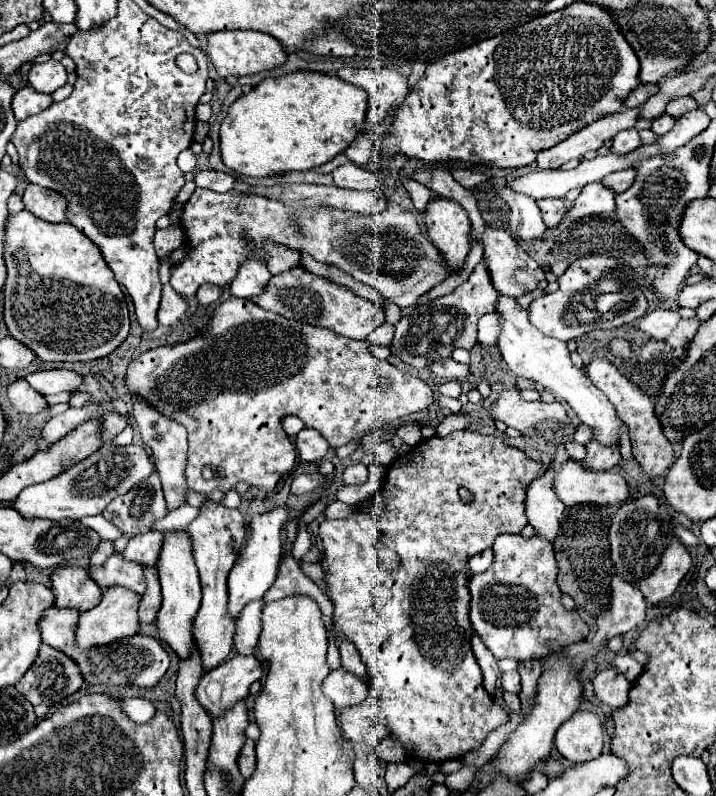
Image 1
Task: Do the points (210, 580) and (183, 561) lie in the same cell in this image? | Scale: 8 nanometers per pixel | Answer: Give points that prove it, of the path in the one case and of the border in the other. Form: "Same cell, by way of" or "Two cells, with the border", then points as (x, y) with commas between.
Two cells, with the border (186, 531), (191, 538), (193, 559), (197, 564), (202, 587), (202, 601), (193, 625), (197, 651)

